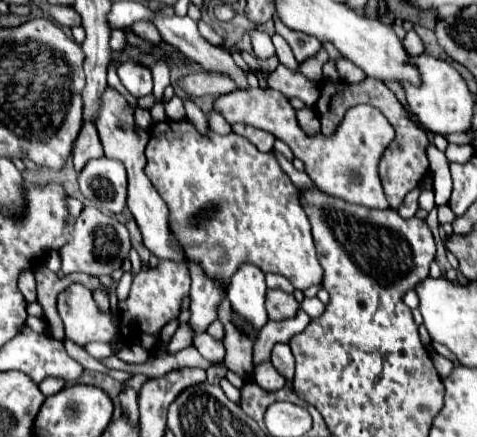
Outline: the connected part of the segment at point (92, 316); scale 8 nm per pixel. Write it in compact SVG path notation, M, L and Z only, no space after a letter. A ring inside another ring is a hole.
M159 261L157 267L143 269L143 271L139 271L135 275L129 297L125 301L117 303L117 311L115 313L113 311L101 313L101 309L97 307L91 291L85 285L81 285L81 283L69 285L59 295L57 309L59 309L59 315L63 319L67 339L75 341L81 347L91 343L91 341L109 343L111 337L115 337L115 335L127 337L127 333L133 333L133 331L147 333L155 341L159 341L159 333L161 333L163 325L169 323L171 319L179 317L181 299L185 295L189 295L189 285L191 285L191 277L189 277L187 267L181 267L181 265L169 263L169 261ZM165 281L169 283L169 287L165 287ZM185 283L187 283L187 291L185 291Z

